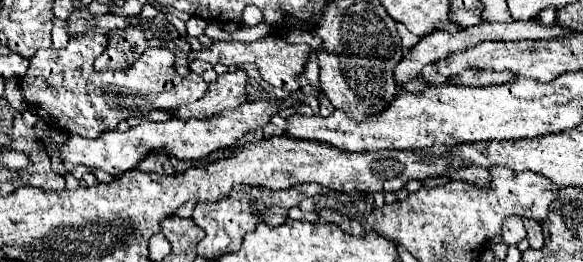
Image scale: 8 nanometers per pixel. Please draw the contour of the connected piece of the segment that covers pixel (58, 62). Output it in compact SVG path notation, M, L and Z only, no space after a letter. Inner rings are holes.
M86 32L70 38L66 48L38 50L30 58L30 68L20 82L28 108L40 118L42 112L46 112L50 124L68 134L94 138L116 128L116 124L130 114L178 108L202 98L206 92L208 84L200 74L190 72L186 78L177 74L174 53L162 46L148 48L150 50L147 49L126 72L94 72L92 62L102 54L102 48L106 48L106 38L104 32Z

